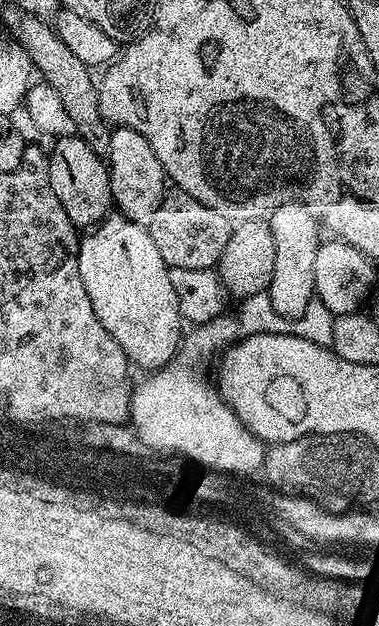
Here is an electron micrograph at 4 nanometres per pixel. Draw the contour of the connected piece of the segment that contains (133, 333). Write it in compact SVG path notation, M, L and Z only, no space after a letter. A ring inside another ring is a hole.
M112 214L101 224L96 224L79 241L79 265L81 266L81 282L85 282L85 290L89 290L89 302L93 302L93 310L113 334L113 342L121 346L128 361L139 368L158 370L167 367L176 359L185 335L185 321L179 312L177 290L173 290L171 269L167 267L165 258L161 258L153 238L144 225L129 222L129 218Z

